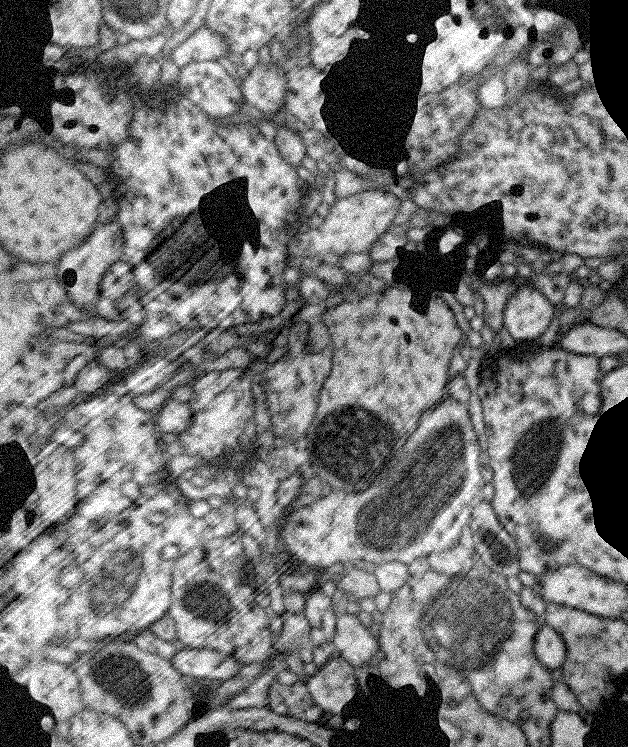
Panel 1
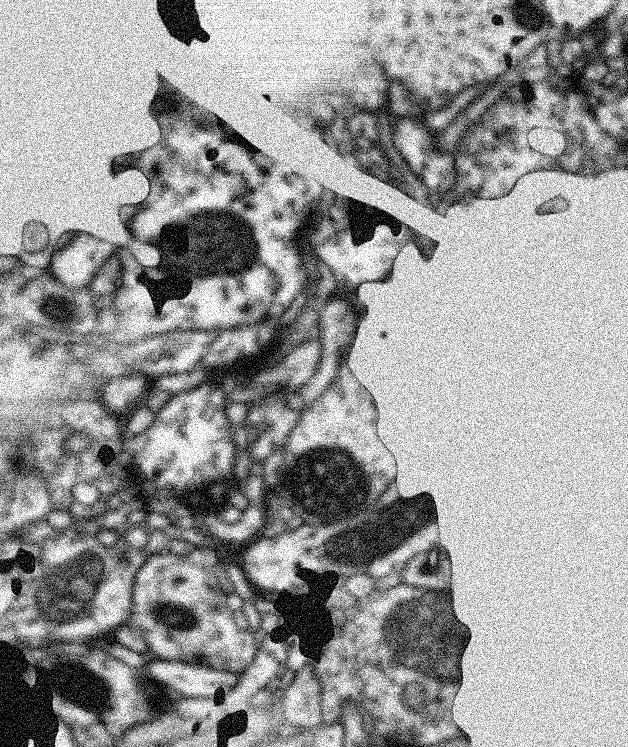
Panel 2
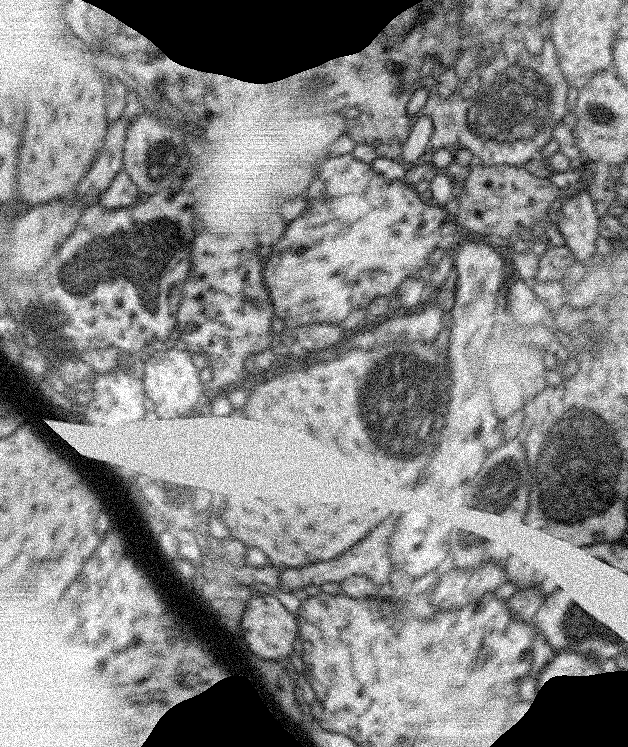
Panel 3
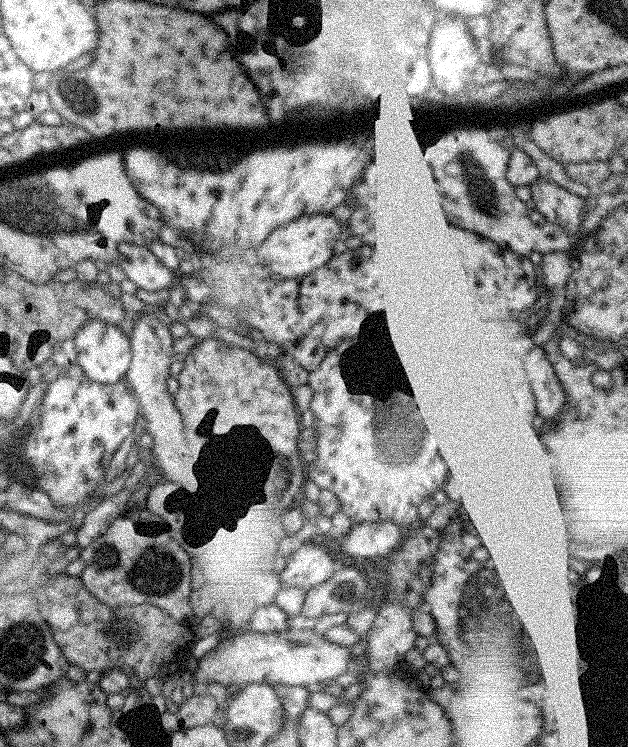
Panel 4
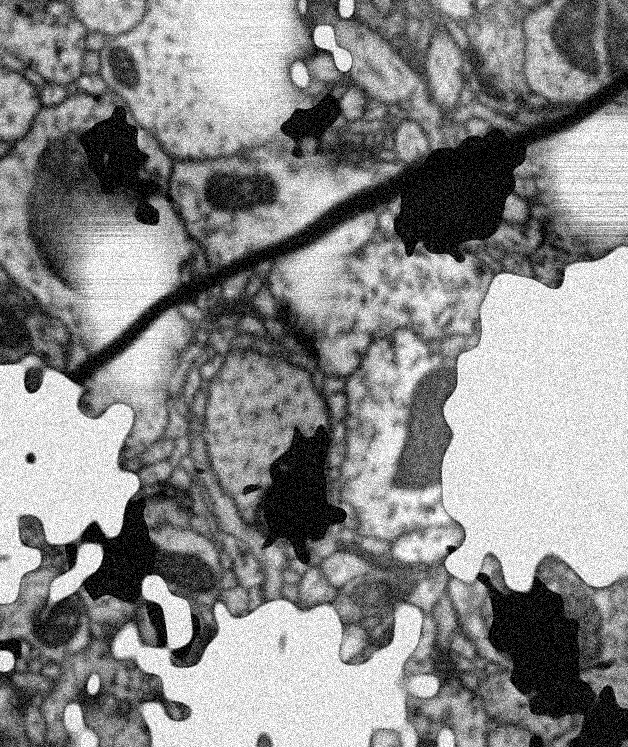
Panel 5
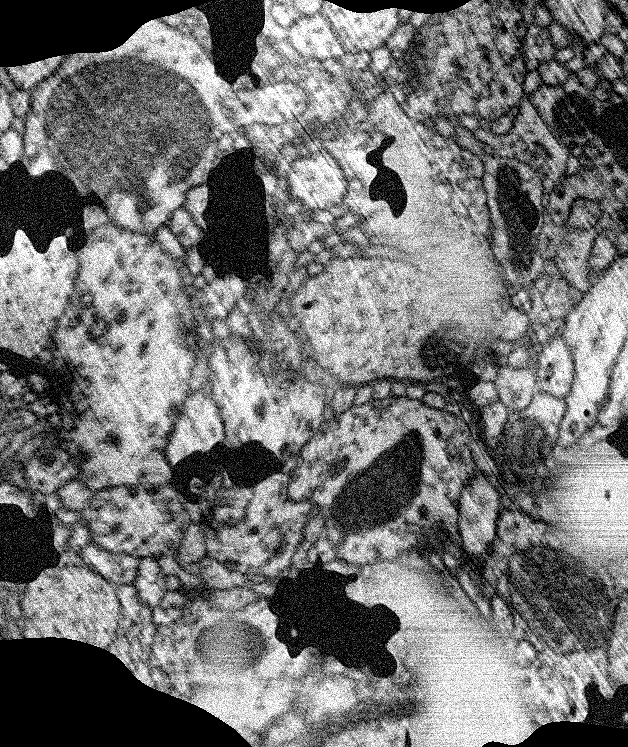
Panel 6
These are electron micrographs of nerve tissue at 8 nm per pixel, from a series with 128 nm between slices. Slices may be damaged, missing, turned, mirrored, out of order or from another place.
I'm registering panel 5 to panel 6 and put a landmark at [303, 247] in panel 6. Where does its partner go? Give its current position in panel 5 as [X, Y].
[204, 361]

